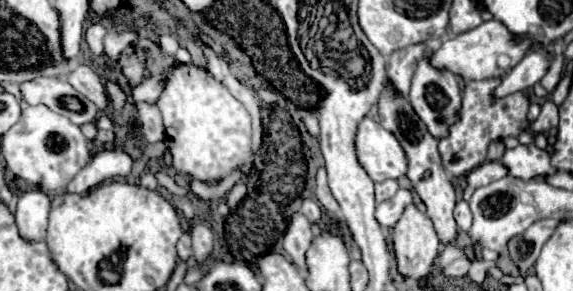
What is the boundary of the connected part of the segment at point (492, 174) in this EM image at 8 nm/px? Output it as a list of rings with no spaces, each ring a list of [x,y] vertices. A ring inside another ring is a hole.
[[[483,162],[481,166],[473,168],[471,172],[465,174],[465,180],[467,180],[467,188],[465,188],[465,200],[471,198],[473,190],[485,186],[485,184],[491,184],[493,180],[499,180],[507,174],[507,170],[503,168],[503,164],[499,162]]]

